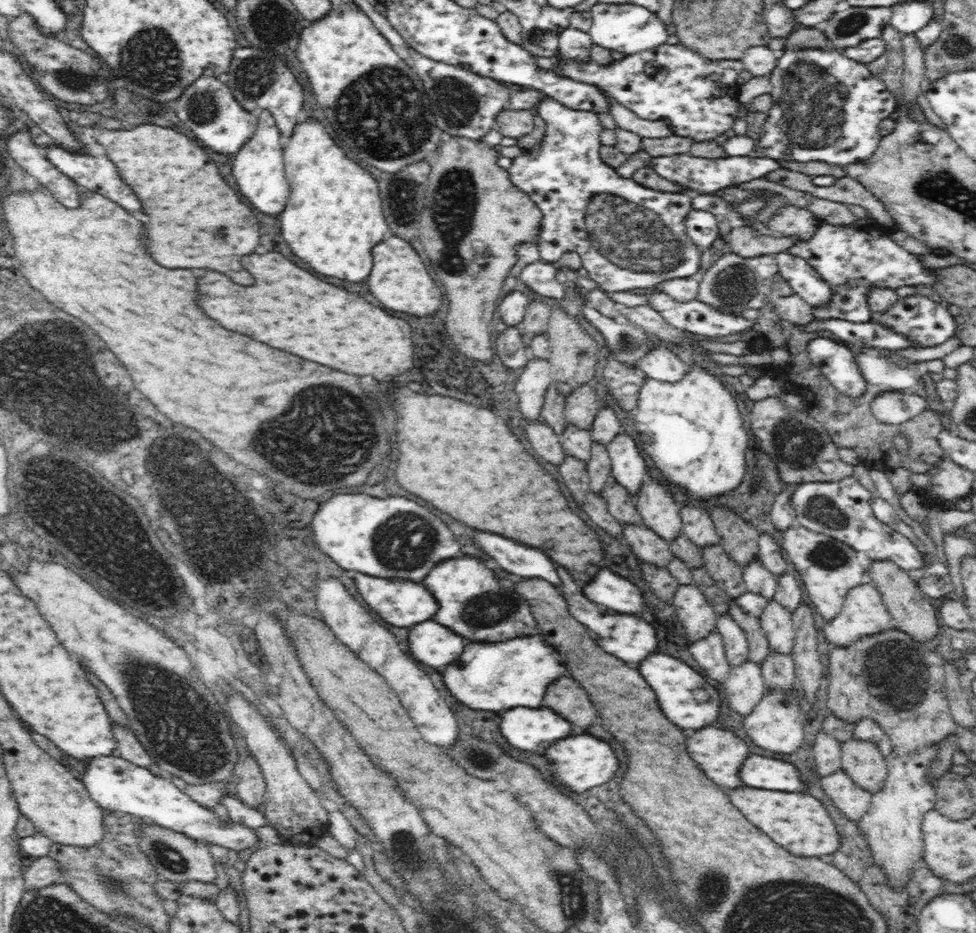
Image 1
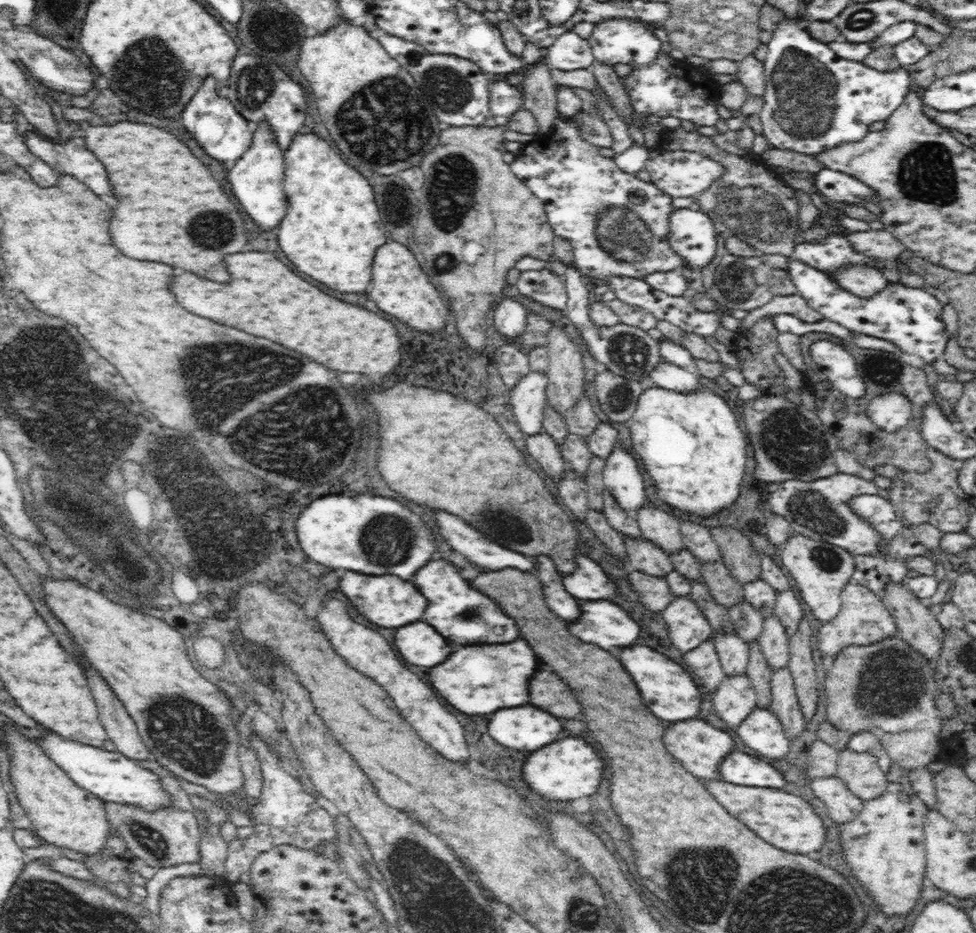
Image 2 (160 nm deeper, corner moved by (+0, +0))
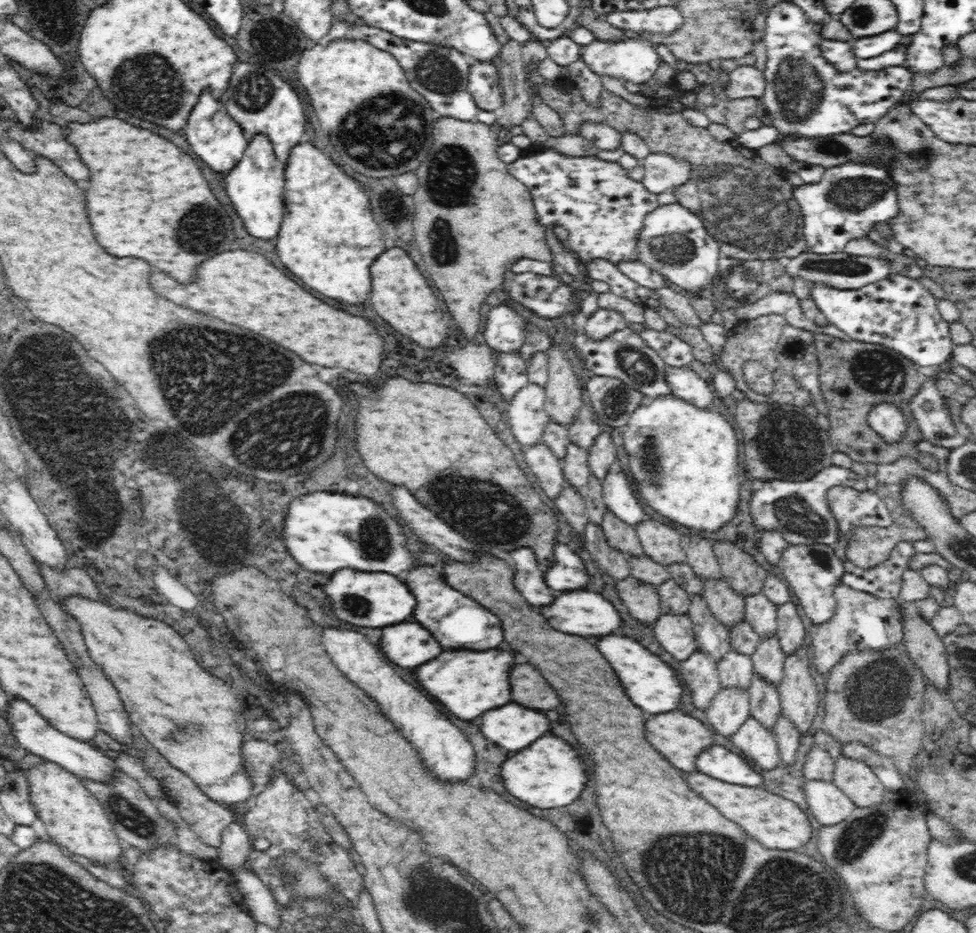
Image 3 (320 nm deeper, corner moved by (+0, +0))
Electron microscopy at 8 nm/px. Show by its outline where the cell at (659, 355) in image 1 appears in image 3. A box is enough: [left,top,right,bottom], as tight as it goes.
[664,365,715,408]

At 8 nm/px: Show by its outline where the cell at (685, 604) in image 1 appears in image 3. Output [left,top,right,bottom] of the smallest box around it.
[654,614,697,662]

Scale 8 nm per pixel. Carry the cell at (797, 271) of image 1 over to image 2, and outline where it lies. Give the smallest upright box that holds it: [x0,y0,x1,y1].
[788,259,950,363]

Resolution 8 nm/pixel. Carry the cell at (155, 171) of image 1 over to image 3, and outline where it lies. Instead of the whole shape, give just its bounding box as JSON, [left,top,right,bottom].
[66,118,236,284]

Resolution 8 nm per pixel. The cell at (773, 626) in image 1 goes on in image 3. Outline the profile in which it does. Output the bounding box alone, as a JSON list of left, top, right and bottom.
[750,637,785,686]

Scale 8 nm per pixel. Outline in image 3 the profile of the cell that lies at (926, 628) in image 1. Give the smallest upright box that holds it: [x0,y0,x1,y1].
[898,603,952,691]

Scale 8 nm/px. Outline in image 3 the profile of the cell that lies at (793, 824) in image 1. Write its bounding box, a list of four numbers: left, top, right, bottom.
[683,771,815,850]

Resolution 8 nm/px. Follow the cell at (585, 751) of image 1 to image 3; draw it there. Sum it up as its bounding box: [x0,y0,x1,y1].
[501,736,588,810]

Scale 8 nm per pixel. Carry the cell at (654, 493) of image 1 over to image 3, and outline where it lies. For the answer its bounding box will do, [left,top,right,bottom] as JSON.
[635,518,687,566]

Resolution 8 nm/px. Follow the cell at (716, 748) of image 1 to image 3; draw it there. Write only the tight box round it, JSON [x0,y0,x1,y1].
[645,711,714,773]

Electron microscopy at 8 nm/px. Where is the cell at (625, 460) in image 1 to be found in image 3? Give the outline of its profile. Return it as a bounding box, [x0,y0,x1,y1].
[602,467,649,525]

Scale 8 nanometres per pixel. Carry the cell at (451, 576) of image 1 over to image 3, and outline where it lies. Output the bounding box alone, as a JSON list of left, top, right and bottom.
[404,566,504,650]

